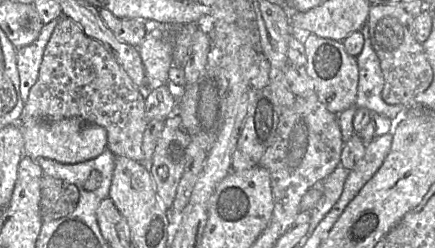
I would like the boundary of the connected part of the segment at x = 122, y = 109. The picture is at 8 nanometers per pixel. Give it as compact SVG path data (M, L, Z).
M66 16L57 19L50 40L45 47L39 76L31 87L29 97L19 118L19 125L26 123L53 122L77 117L84 122L96 124L107 132L107 149L115 156L143 161L142 139L147 126L145 99L115 58L97 40L87 36L82 28Z

